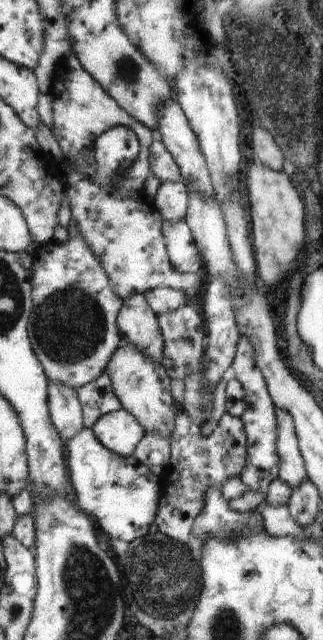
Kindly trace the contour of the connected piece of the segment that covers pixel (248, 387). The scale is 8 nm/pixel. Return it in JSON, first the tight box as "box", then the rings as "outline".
{"box":[233,336,279,497],"outline":[[[240,336],[233,364],[234,375],[245,389],[246,409],[239,417],[247,435],[247,462],[240,479],[246,484],[250,492],[265,497],[268,486],[279,477],[279,455],[277,454],[277,419],[275,405],[271,400],[262,372],[255,364],[254,350],[246,336]]]}

